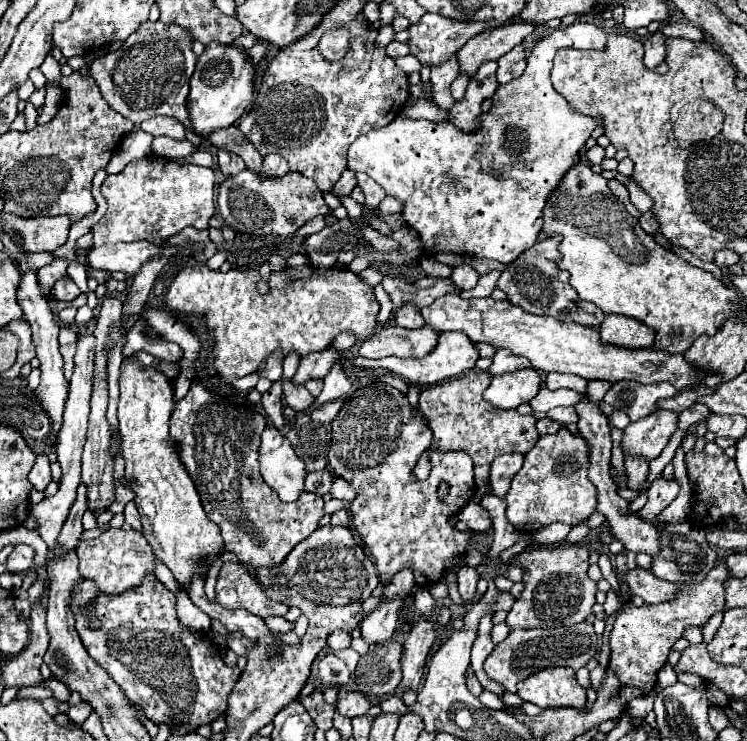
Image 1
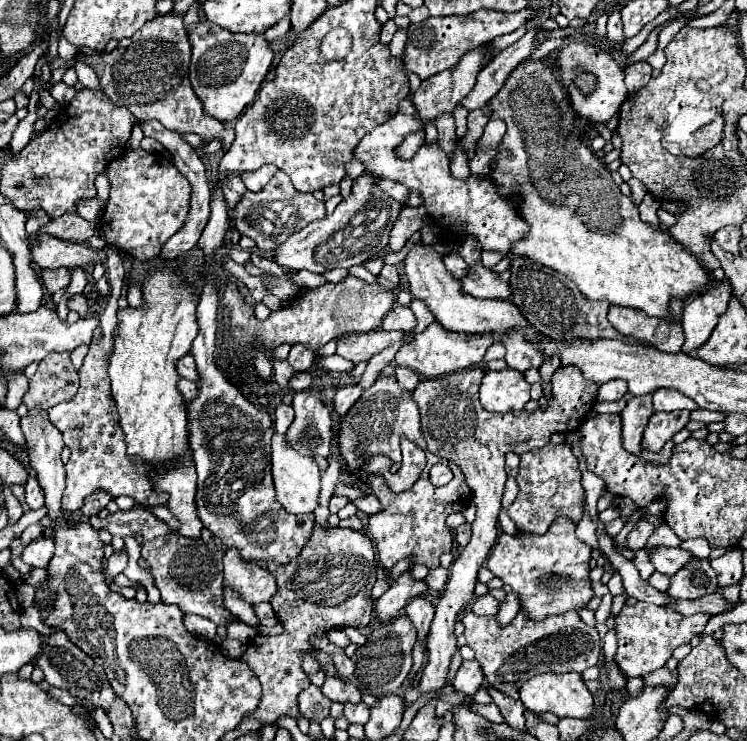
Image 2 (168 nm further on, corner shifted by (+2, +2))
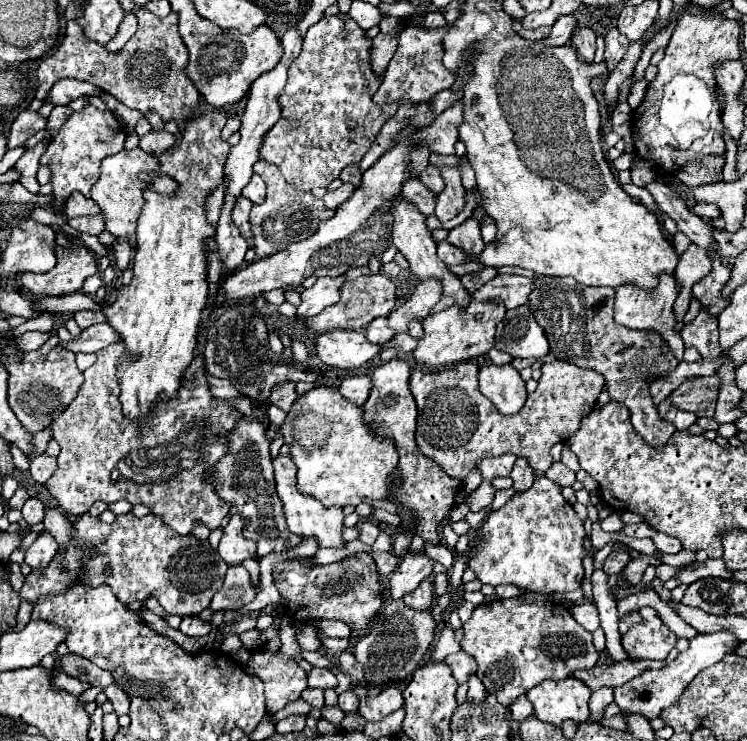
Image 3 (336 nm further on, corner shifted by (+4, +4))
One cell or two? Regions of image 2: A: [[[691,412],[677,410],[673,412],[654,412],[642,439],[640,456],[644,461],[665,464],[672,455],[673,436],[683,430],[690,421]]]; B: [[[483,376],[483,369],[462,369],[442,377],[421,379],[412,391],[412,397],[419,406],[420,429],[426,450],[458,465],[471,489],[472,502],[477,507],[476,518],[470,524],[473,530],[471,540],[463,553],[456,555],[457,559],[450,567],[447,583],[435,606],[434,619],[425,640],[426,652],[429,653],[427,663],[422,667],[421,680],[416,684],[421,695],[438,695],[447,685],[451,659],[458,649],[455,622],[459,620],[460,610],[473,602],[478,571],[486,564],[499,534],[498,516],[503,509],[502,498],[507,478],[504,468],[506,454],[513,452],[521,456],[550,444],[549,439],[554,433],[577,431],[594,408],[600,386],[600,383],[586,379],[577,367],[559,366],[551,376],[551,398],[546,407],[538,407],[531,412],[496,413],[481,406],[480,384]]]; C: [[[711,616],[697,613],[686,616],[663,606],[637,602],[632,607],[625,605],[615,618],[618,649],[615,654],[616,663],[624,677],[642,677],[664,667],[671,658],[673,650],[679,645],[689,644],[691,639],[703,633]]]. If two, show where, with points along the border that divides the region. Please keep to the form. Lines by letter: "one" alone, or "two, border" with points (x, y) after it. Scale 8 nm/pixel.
A: two, border (671, 440), (656, 451), (647, 449), (644, 446), (642, 447)
B: one
C: one

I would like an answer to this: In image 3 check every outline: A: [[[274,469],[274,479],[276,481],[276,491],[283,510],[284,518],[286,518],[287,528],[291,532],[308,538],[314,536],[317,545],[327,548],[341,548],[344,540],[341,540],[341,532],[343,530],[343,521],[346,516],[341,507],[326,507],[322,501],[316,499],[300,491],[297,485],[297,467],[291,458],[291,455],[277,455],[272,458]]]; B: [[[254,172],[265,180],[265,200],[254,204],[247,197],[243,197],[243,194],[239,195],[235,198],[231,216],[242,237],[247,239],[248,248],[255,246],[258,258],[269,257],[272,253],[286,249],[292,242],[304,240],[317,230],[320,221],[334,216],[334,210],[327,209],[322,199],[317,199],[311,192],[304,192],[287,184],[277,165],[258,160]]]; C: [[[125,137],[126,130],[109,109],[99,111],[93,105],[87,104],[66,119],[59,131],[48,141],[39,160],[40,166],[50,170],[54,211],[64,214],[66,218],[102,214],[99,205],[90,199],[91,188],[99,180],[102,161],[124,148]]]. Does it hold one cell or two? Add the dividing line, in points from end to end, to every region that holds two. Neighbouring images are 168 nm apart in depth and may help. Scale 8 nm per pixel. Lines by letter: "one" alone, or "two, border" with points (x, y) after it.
A: one
B: two, border (254, 204), (249, 211), (251, 240), (254, 245)
C: two, border (89, 197), (75, 191), (65, 201), (64, 213)

